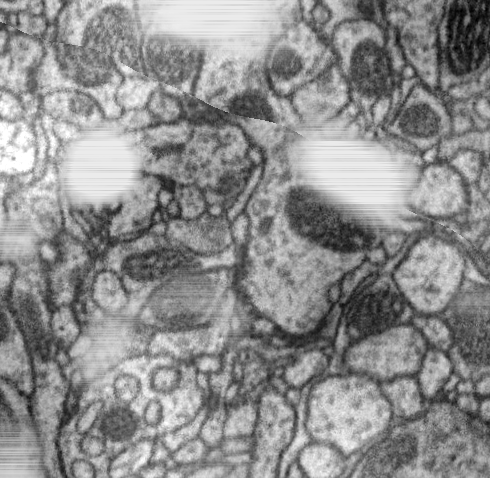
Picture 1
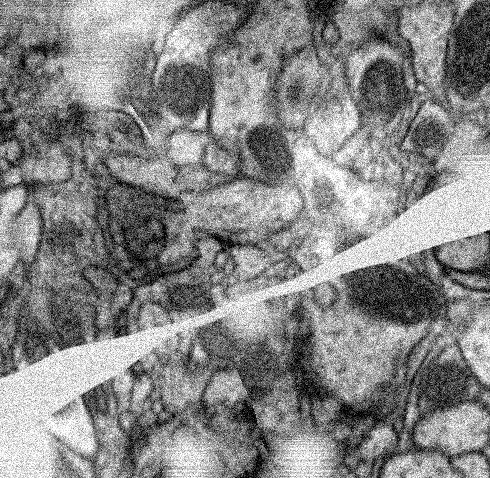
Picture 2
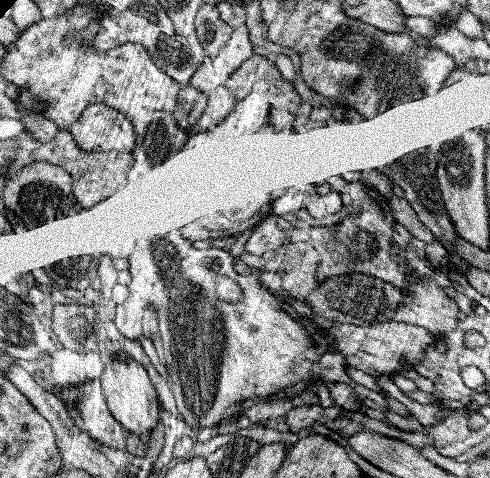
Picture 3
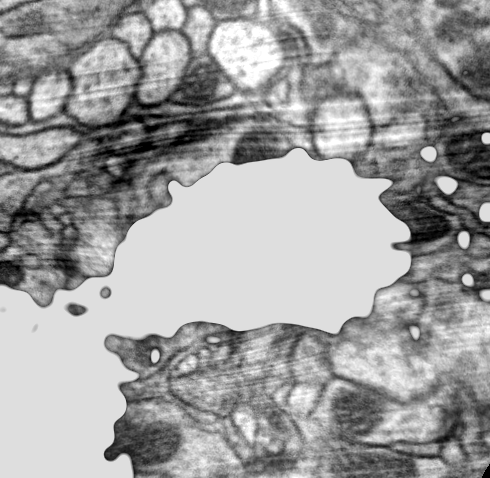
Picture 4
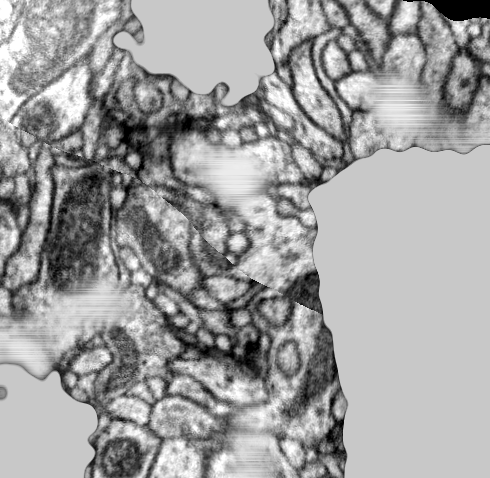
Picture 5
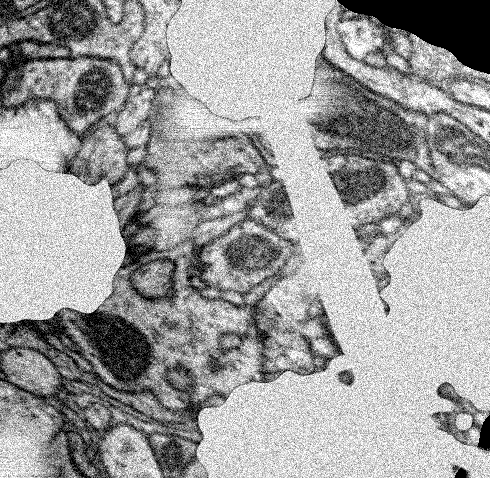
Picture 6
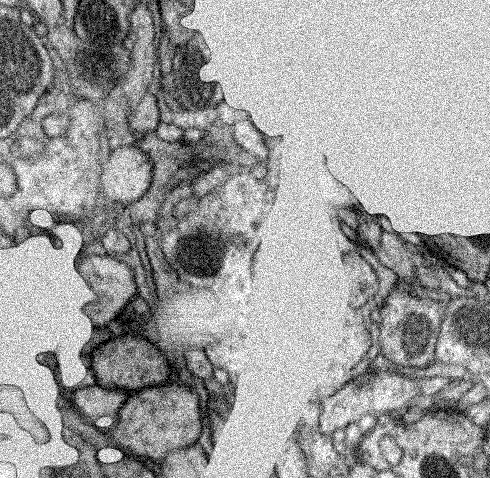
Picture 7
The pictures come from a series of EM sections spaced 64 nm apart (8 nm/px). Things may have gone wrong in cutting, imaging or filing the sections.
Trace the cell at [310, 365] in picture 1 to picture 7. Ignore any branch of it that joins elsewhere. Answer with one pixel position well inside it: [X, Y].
[197, 363]

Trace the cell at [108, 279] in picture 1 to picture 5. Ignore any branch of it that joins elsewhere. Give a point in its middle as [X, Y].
[155, 168]

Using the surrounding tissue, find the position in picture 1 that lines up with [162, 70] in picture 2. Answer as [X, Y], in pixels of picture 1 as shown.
[149, 42]

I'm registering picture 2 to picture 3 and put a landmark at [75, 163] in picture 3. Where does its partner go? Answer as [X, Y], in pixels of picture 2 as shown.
[334, 87]

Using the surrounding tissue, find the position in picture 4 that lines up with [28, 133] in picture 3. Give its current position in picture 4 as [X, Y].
[467, 267]

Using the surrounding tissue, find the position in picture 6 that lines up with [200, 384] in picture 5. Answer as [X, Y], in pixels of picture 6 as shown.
[118, 196]

